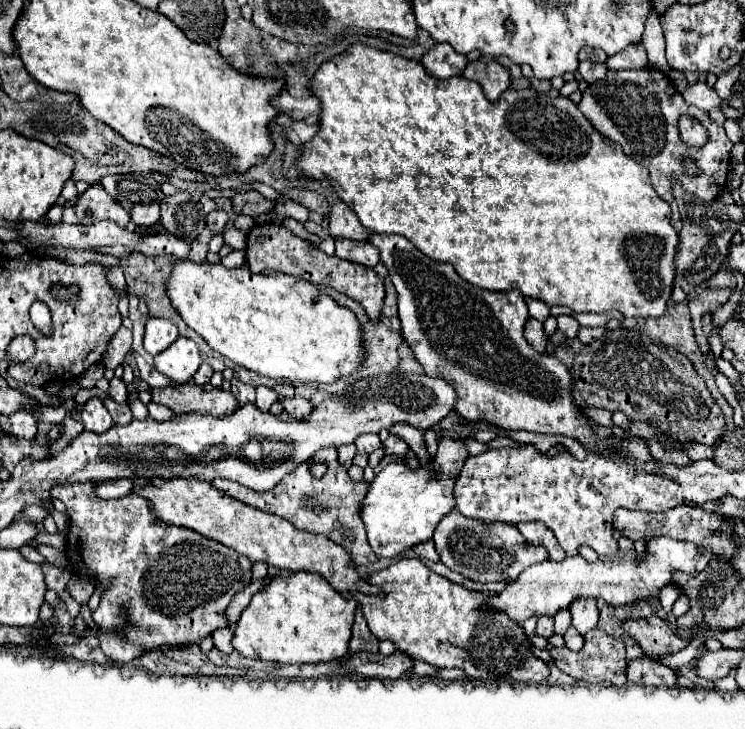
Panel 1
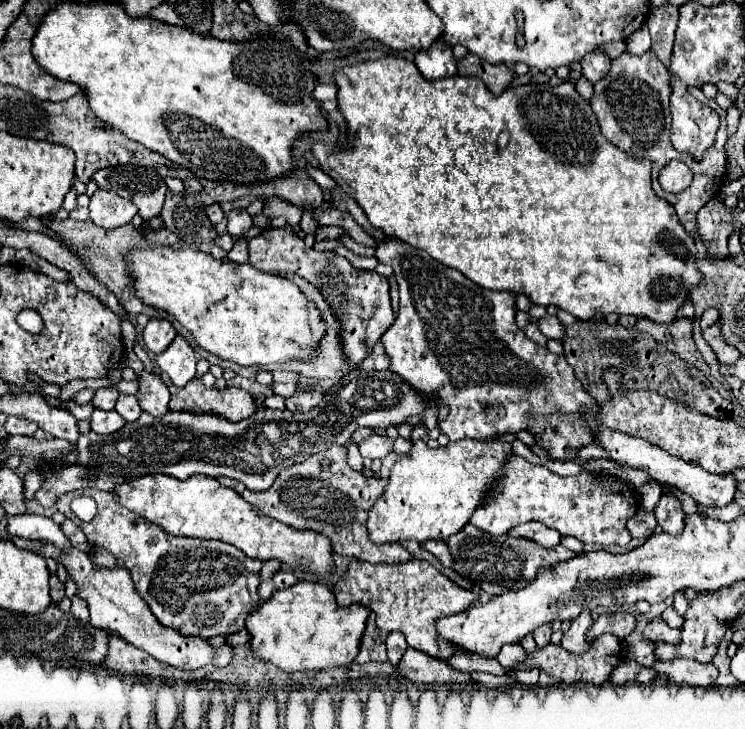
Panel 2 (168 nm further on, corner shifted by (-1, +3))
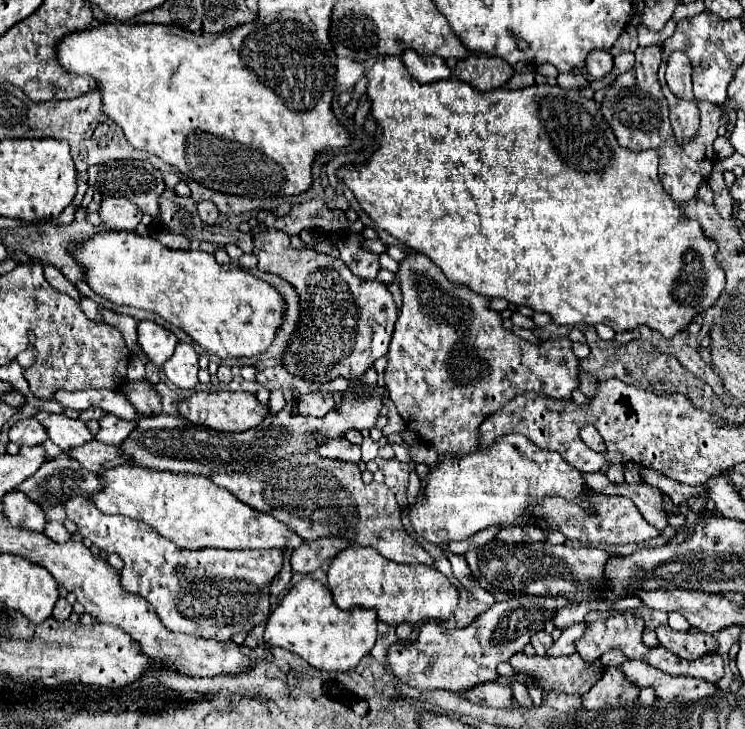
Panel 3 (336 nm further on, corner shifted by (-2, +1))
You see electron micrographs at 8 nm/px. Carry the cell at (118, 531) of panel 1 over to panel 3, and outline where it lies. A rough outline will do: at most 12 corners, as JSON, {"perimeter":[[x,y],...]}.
{"perimeter":[[65,510],[123,558],[169,630],[213,640],[269,616],[281,550],[181,550],[151,526]]}

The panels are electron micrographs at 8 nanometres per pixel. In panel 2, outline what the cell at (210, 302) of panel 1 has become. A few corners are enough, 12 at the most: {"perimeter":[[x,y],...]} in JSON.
{"perimeter":[[192,248],[124,252],[136,296],[240,366],[314,358],[292,280]]}

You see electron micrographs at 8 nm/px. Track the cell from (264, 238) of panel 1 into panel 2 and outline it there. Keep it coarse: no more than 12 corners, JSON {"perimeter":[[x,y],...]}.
{"perimeter":[[290,226],[250,240],[250,264],[298,274],[340,322],[350,366],[394,324],[388,280]]}

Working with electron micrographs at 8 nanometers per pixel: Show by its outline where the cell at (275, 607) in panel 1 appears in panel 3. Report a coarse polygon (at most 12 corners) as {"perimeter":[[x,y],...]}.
{"perimeter":[[303,578],[267,618],[267,646],[317,670],[371,652],[377,612]]}

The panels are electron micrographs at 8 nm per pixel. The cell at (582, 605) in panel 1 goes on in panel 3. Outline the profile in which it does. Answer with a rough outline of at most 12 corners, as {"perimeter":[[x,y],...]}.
{"perimeter":[[585,622],[563,630],[547,656],[569,656],[575,652],[575,640],[585,632]]}

